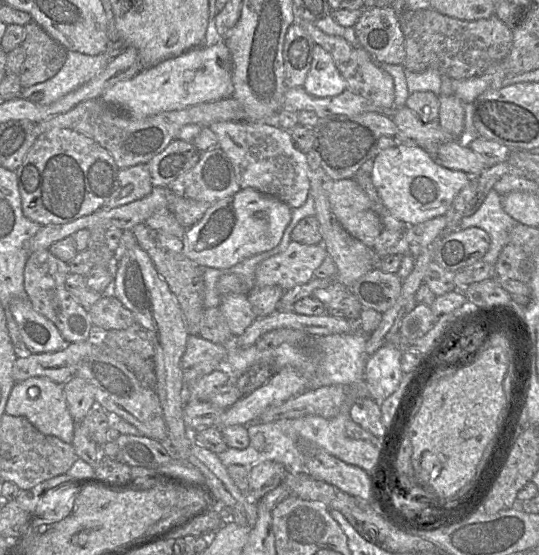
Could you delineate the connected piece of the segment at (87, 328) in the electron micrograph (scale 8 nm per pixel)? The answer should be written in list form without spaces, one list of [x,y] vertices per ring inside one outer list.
[[[49,249],[32,252],[28,256],[24,268],[24,289],[27,298],[31,301],[35,310],[43,314],[57,326],[67,344],[87,342],[90,335],[91,338],[93,338],[94,334],[96,336],[97,331],[99,330],[94,327],[89,310],[80,304],[79,301],[66,289],[65,282],[69,273],[68,264],[55,257]]]

